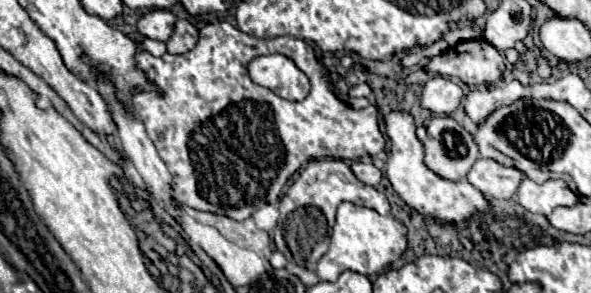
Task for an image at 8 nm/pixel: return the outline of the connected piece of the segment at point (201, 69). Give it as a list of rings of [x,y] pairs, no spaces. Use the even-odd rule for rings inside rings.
[[[214,22],[206,24],[200,30],[196,46],[186,54],[166,52],[162,56],[152,56],[150,52],[138,52],[136,60],[138,68],[146,72],[146,78],[158,86],[158,92],[136,92],[132,98],[134,112],[136,116],[140,116],[146,134],[150,136],[160,158],[166,162],[170,174],[174,176],[174,198],[184,206],[226,214],[234,220],[244,220],[254,212],[258,200],[276,204],[286,180],[306,160],[356,160],[358,154],[374,156],[384,150],[386,140],[378,128],[376,106],[354,110],[340,98],[336,98],[330,90],[324,64],[300,38],[280,36],[260,40],[256,36],[240,32],[228,22]],[[262,54],[284,54],[292,58],[296,66],[310,78],[310,94],[302,102],[290,102],[272,94],[268,88],[254,84],[248,76],[246,66],[252,58]]]

